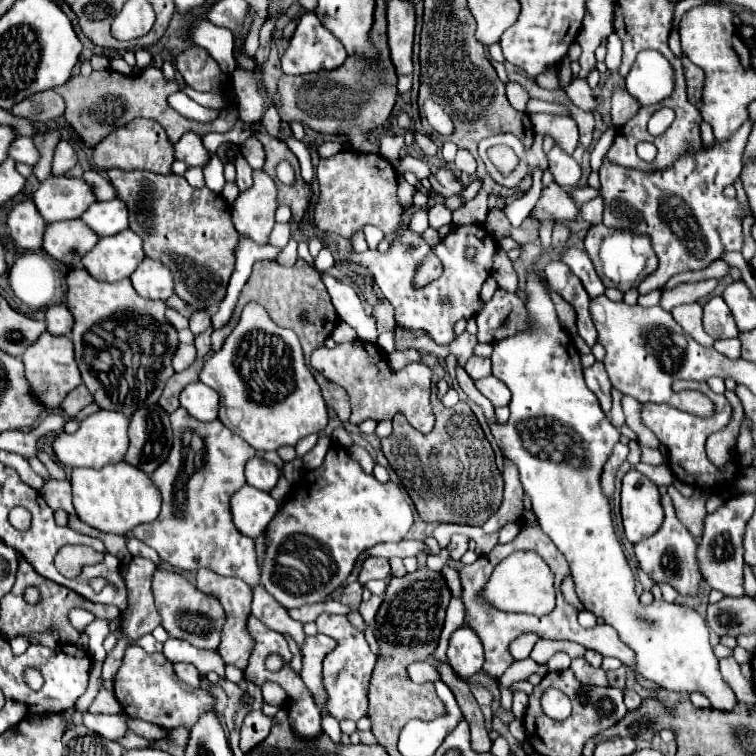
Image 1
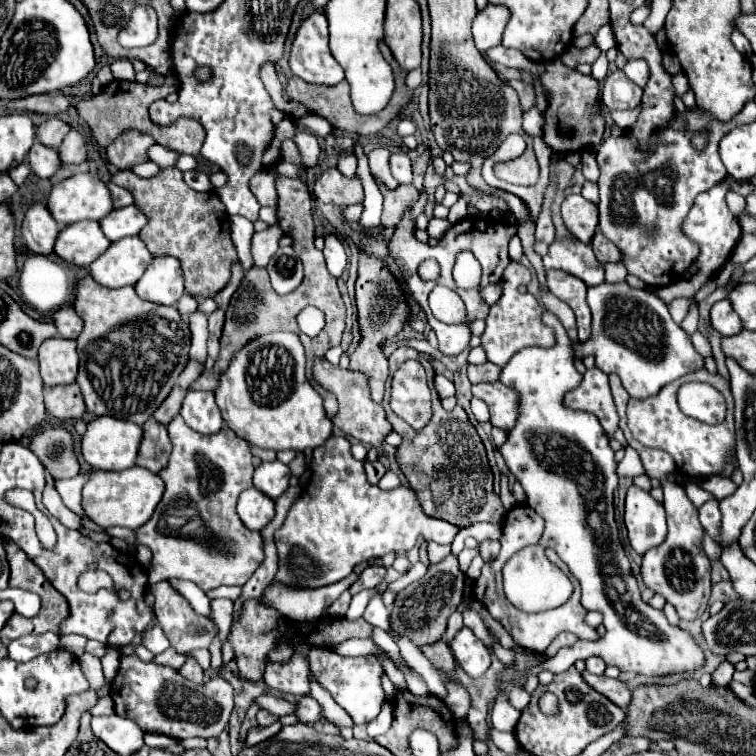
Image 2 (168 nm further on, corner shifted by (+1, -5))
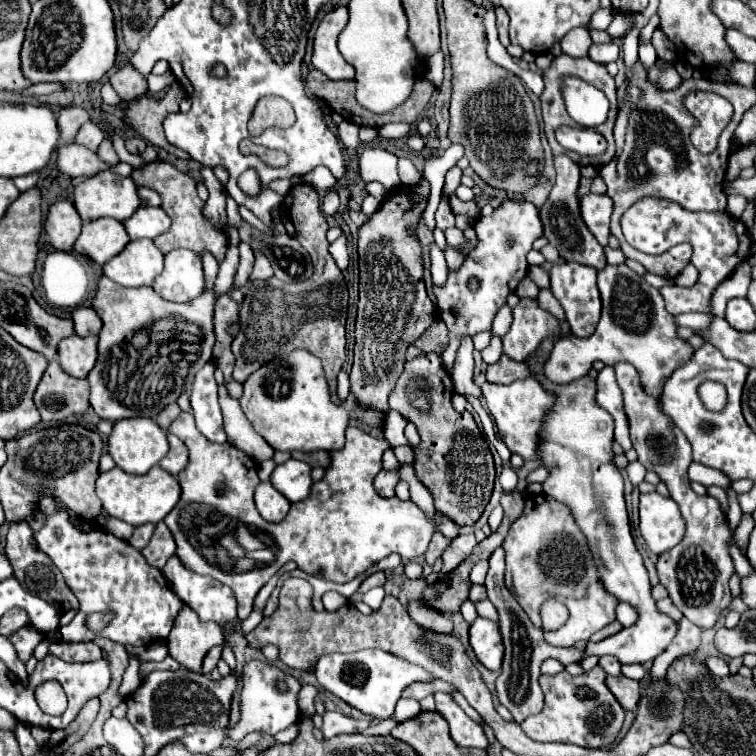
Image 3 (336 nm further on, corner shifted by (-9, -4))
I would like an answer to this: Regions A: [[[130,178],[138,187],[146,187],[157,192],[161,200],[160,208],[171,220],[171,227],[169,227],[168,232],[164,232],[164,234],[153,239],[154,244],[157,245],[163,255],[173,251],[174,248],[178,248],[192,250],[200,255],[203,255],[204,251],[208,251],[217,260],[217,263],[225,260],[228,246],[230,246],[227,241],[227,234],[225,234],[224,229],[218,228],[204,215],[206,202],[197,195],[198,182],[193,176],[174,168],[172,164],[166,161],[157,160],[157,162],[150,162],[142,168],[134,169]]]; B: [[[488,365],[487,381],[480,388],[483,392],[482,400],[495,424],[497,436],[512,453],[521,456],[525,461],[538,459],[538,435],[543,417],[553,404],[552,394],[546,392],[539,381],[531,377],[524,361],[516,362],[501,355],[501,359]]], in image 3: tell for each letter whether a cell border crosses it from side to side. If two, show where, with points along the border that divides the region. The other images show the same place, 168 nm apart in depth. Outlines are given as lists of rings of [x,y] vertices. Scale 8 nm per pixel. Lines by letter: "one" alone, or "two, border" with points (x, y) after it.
A: one
B: two, border (530, 376), (505, 384), (491, 381), (486, 382)

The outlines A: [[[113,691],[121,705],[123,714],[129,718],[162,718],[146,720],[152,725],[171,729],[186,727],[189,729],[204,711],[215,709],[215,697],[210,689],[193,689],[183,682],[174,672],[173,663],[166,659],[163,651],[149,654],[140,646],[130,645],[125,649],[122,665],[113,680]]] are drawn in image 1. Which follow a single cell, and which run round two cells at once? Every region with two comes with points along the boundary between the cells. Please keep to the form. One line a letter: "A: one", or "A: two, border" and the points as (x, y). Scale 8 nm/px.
A: one

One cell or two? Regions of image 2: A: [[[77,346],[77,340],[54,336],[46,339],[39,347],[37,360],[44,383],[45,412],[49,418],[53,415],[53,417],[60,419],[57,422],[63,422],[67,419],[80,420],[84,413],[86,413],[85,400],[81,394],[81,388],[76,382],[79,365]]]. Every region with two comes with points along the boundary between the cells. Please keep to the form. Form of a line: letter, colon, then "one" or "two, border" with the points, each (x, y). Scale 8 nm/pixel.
A: two, border (75, 382), (59, 384), (44, 385)

